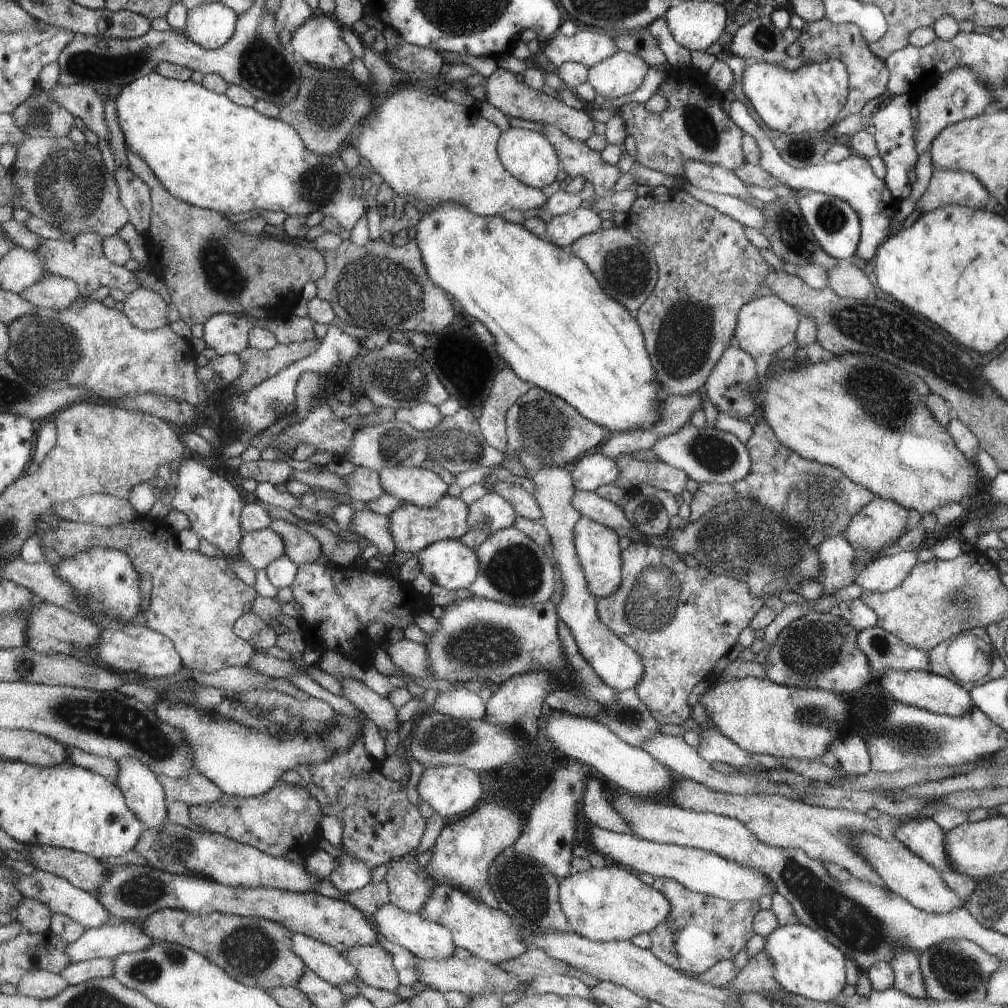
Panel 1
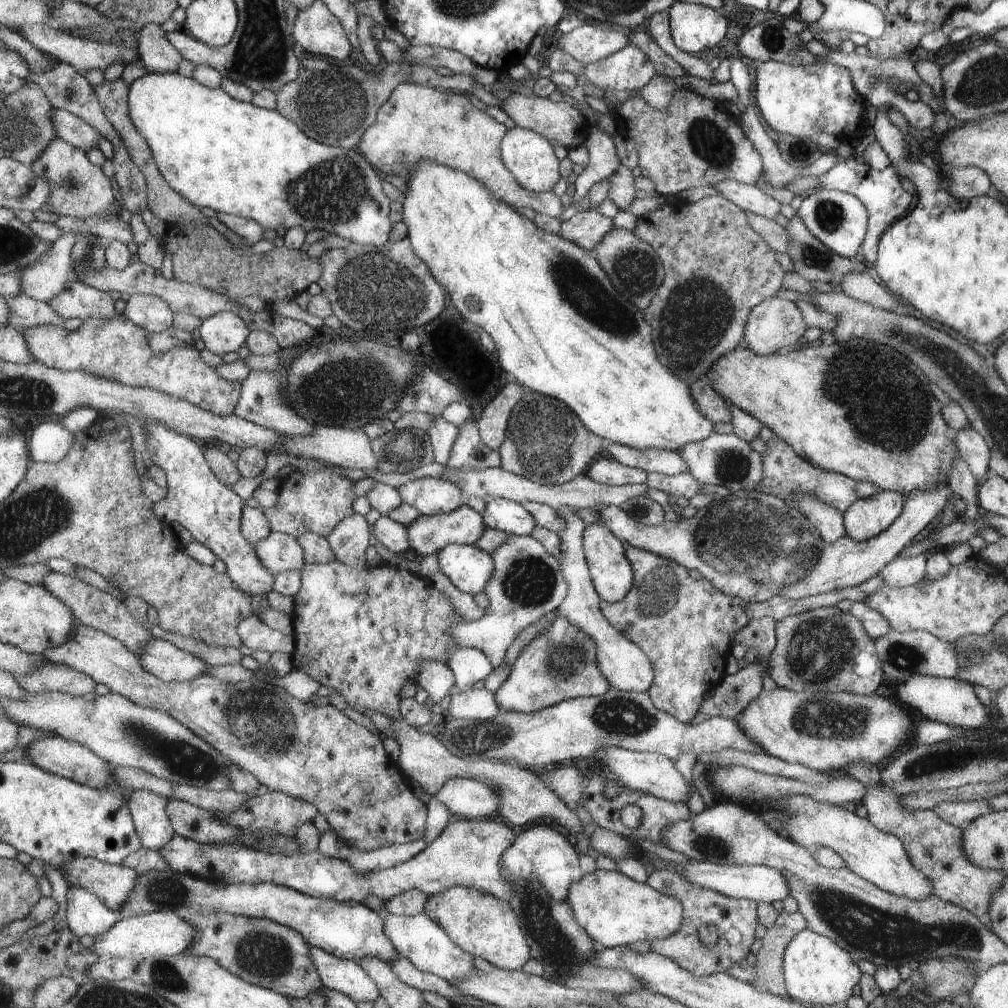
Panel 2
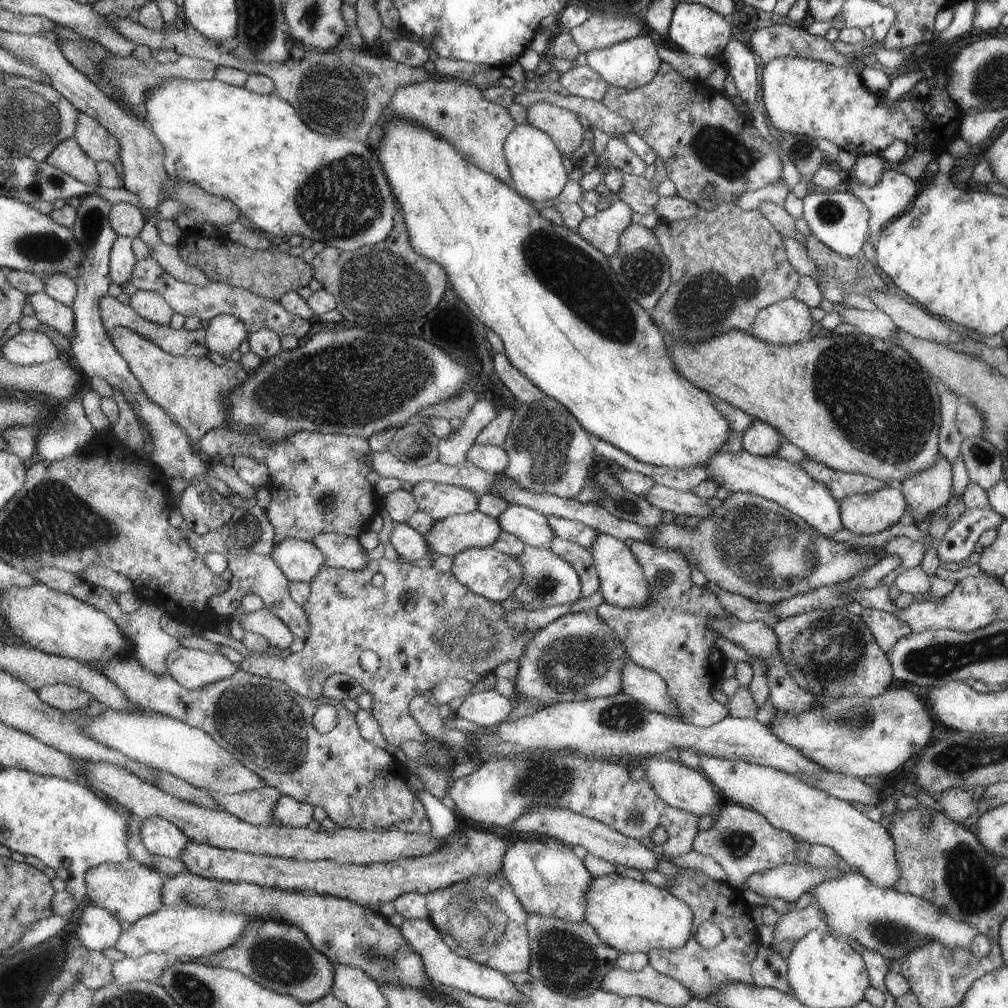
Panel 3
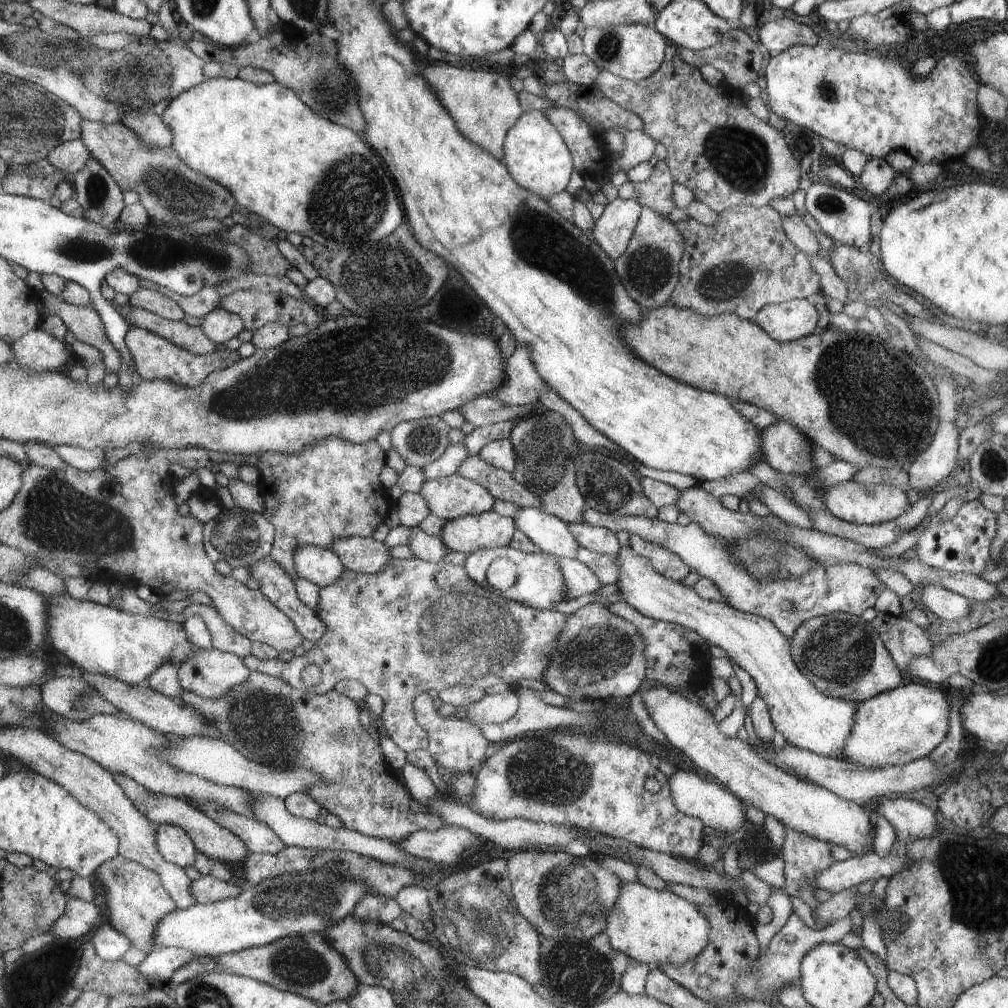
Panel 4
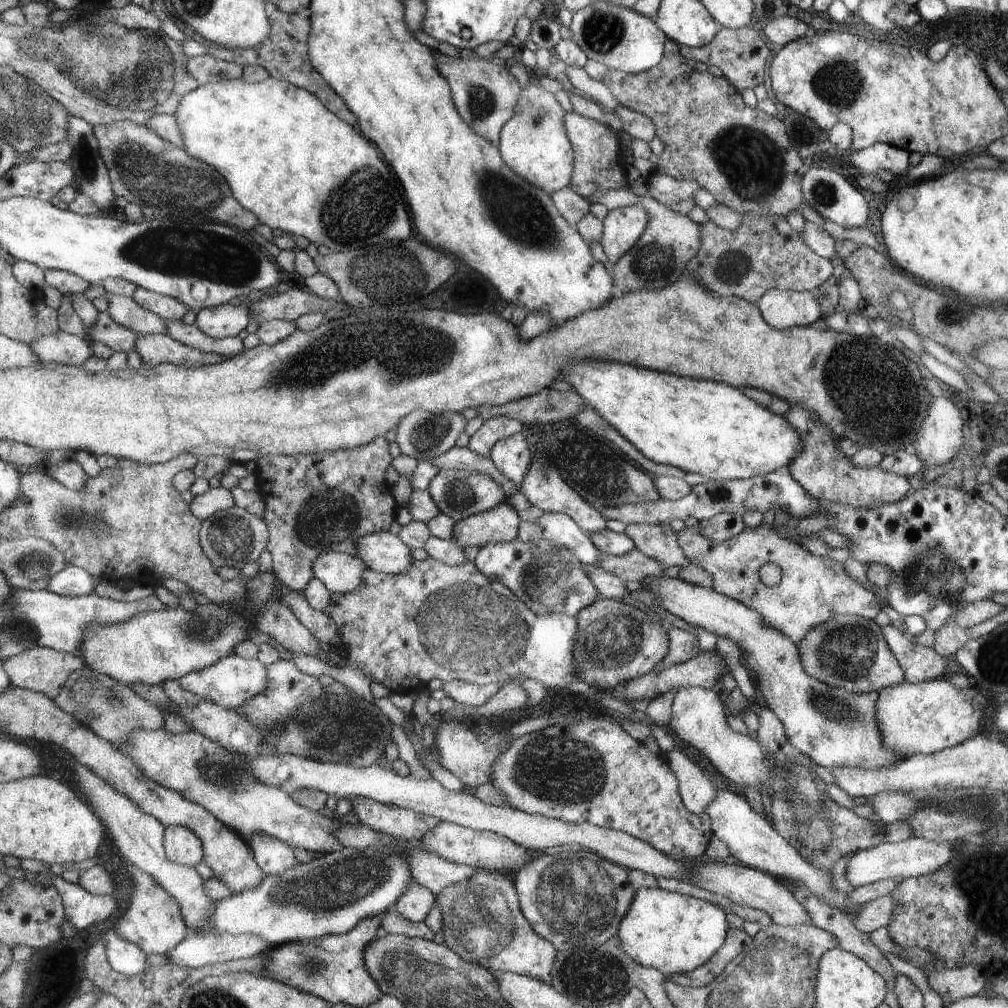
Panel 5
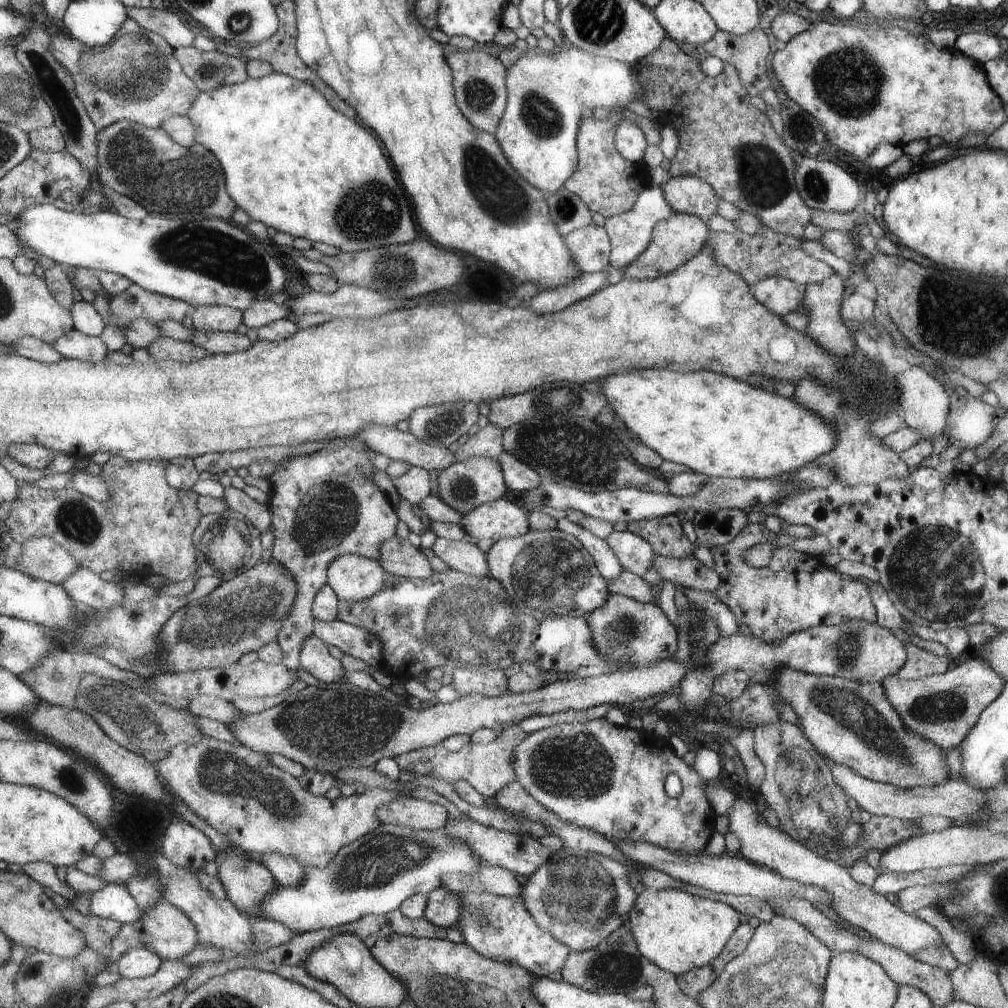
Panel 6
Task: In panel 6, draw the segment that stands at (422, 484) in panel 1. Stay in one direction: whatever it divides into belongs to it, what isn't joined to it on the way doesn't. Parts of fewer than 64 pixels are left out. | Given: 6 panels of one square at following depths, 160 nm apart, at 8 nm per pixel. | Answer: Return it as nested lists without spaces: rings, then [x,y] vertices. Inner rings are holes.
[[[469,457],[462,461],[453,462],[447,468],[440,470],[436,480],[440,500],[463,515],[485,502],[502,498],[508,488],[504,482],[500,463],[496,459],[487,457]]]

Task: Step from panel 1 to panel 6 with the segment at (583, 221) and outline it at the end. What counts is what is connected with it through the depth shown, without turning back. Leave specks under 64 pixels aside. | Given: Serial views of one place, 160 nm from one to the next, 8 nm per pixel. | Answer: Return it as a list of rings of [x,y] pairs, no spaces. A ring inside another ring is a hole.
[[[647,185],[637,194],[636,202],[630,210],[605,219],[604,230],[608,234],[608,239],[611,240],[608,264],[614,269],[619,269],[625,268],[633,260],[637,260],[639,254],[649,246],[651,232],[656,227],[657,222],[671,218],[673,213],[673,208],[669,206],[661,188],[656,185]]]

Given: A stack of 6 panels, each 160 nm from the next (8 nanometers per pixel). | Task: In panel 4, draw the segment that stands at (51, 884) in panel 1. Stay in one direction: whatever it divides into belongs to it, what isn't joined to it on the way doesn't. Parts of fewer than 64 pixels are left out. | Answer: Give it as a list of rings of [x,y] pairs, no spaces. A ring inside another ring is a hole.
[[[110,922],[98,926],[91,942],[95,945],[97,954],[106,961],[119,961],[121,956],[132,946],[131,939],[119,932]]]

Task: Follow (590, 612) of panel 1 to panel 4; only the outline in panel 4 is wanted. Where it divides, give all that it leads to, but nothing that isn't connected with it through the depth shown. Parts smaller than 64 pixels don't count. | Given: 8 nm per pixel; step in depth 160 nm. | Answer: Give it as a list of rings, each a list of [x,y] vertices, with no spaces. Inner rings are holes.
[[[647,680],[640,682],[638,690],[642,691],[640,698],[643,706],[653,721],[653,724],[665,735],[672,749],[683,752],[699,770],[711,774],[717,778],[731,794],[736,795],[746,808],[753,807],[766,815],[773,816],[784,827],[816,838],[819,841],[827,841],[832,845],[845,847],[852,855],[862,855],[874,852],[872,842],[872,826],[863,808],[856,801],[848,801],[839,798],[833,791],[825,787],[819,787],[815,783],[804,782],[803,779],[781,770],[778,766],[760,757],[747,743],[738,738],[728,737],[719,733],[717,722],[713,719],[712,711],[705,706],[689,702],[689,699],[669,690],[668,687],[657,685],[646,687]]]

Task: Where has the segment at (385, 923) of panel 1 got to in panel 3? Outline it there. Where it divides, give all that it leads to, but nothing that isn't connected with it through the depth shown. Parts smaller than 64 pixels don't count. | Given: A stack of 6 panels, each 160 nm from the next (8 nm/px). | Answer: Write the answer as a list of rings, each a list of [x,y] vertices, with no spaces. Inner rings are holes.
[[[431,918],[404,919],[399,928],[405,940],[408,940],[409,946],[421,955],[426,966],[426,973],[433,983],[444,984],[503,1004],[524,1001],[523,995],[511,981],[505,978],[503,973],[490,969],[488,966],[483,966],[481,963],[467,957],[457,956],[456,952],[445,944]]]

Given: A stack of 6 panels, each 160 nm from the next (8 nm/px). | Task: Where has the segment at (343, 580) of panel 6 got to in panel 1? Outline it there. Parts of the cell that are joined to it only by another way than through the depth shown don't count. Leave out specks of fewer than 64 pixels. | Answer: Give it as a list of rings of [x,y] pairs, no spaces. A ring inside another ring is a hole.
[[[271,527],[245,533],[240,548],[243,558],[254,570],[265,569],[270,562],[286,554],[284,538]]]

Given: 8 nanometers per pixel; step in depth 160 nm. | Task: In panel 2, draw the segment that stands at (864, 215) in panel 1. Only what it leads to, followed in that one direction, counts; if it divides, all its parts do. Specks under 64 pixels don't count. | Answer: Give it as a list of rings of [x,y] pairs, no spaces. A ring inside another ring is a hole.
[[[849,155],[847,158],[841,158],[827,172],[820,174],[817,180],[819,181],[819,188],[849,193],[860,199],[865,206],[868,206],[868,233],[861,241],[859,256],[872,266],[873,260],[876,260],[876,253],[879,252],[880,237],[883,236],[885,230],[892,226],[895,220],[901,218],[901,214],[911,204],[911,196],[901,188],[896,170],[888,166],[881,171],[876,171],[868,168],[867,164],[858,157]]]

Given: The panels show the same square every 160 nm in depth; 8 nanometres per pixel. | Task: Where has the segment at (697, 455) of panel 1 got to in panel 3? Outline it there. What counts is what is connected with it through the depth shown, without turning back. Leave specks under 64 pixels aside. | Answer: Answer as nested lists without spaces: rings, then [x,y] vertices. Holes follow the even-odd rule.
[[[719,449],[713,459],[706,462],[708,478],[729,493],[741,491],[779,503],[785,510],[799,515],[809,527],[821,535],[830,535],[842,528],[839,507],[826,488],[809,478],[803,470],[775,455],[759,456],[747,451],[729,453]]]

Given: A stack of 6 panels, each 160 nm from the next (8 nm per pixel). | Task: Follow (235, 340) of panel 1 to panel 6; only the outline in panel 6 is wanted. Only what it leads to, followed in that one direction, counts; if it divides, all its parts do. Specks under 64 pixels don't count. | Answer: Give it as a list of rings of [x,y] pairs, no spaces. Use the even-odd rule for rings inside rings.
[[[209,305],[195,308],[192,318],[197,331],[235,333],[243,322],[243,311],[225,305]]]

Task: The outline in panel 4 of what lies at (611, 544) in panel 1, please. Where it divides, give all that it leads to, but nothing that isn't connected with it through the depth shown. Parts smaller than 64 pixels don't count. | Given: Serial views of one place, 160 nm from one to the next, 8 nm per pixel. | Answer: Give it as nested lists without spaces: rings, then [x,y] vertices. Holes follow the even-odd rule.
[[[623,545],[618,548],[614,556],[618,577],[614,582],[622,600],[632,606],[639,614],[658,621],[665,621],[673,626],[689,627],[705,640],[706,646],[719,646],[725,650],[727,656],[742,668],[755,681],[757,692],[769,706],[769,712],[775,730],[782,734],[785,742],[802,749],[813,751],[818,755],[825,755],[834,759],[844,758],[842,748],[848,734],[852,730],[852,718],[855,717],[855,701],[846,701],[821,694],[816,687],[809,682],[809,679],[797,670],[796,663],[792,659],[791,640],[781,634],[774,623],[769,619],[758,617],[743,611],[735,610],[726,603],[705,600],[692,589],[682,583],[673,582],[661,576],[652,567],[648,559],[633,552],[632,548]]]

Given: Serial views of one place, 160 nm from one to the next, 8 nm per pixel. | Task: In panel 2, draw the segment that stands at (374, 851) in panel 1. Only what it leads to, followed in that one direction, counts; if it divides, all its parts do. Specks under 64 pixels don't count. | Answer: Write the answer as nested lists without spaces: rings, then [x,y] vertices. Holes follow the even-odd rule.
[[[77,625],[72,637],[55,648],[47,649],[43,654],[52,663],[71,666],[84,672],[99,684],[105,684],[111,692],[122,694],[142,707],[159,709],[173,715],[228,756],[233,763],[251,771],[262,785],[268,786],[272,791],[286,792],[313,803],[327,820],[330,829],[350,847],[374,851],[421,840],[425,836],[425,824],[429,816],[427,805],[415,794],[411,778],[387,754],[383,736],[369,732],[365,726],[357,724],[335,706],[312,706],[312,703],[295,698],[279,686],[253,678],[233,683],[201,675],[183,682],[165,682],[145,670],[137,655],[124,642],[89,625]]]

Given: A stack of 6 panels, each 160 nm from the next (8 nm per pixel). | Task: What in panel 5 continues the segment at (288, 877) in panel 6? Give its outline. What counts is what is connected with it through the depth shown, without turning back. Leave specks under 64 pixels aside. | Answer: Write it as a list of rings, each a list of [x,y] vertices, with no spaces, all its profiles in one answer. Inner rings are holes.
[[[261,832],[252,834],[247,841],[266,875],[283,874],[299,863],[295,848],[278,838]]]

